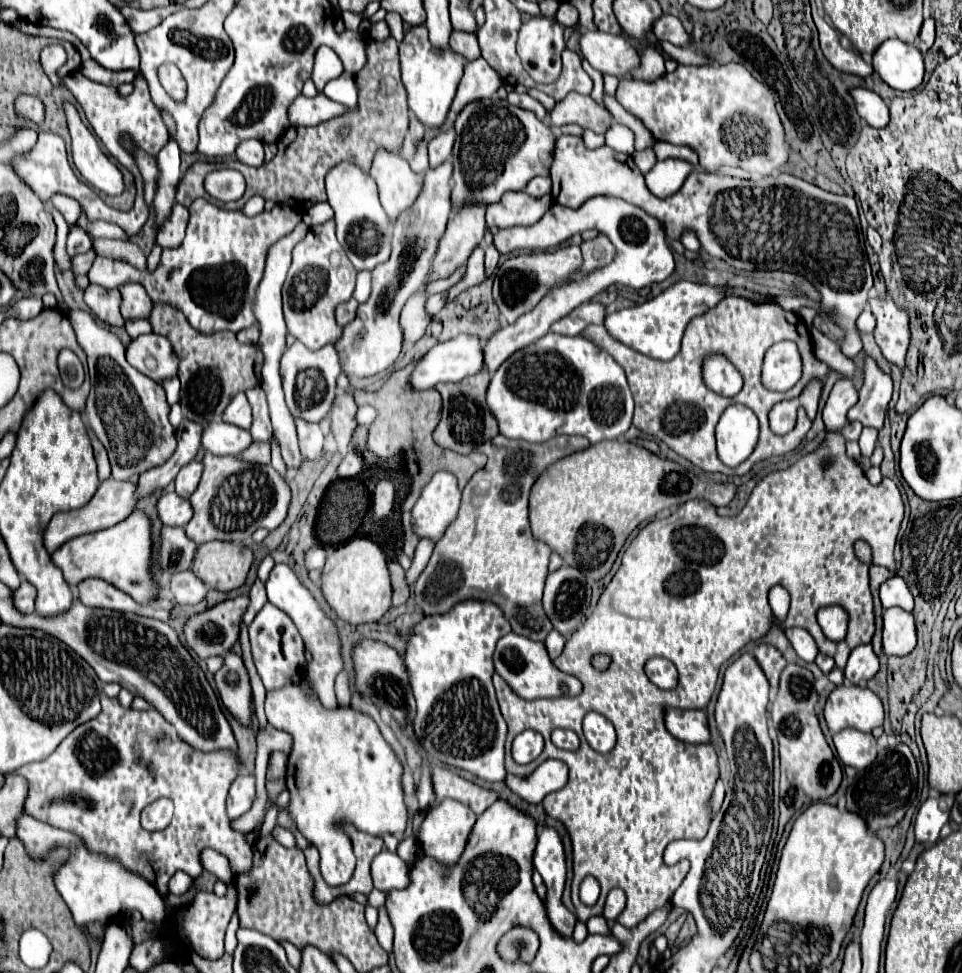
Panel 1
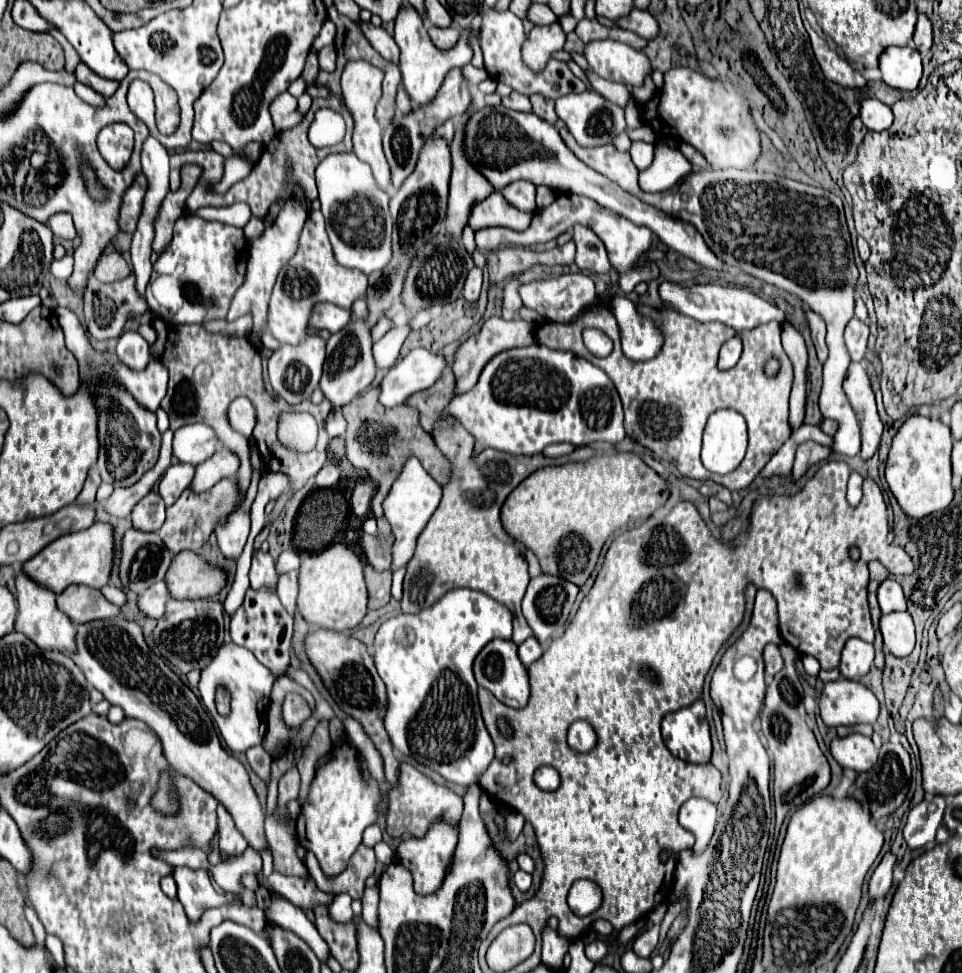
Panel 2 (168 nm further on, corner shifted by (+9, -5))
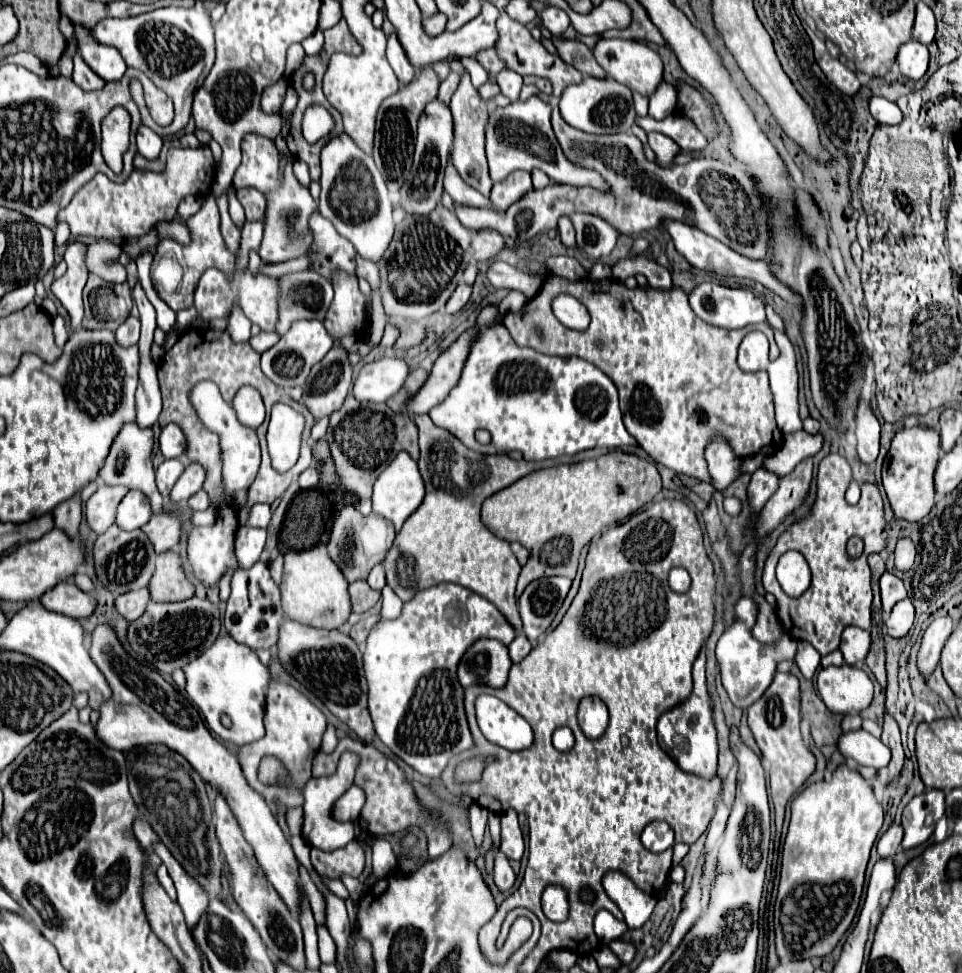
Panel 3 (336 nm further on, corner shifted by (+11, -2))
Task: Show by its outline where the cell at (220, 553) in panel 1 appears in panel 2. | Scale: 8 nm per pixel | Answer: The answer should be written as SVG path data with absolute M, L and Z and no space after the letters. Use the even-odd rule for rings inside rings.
M181 551L173 557L165 583L169 595L175 599L205 599L223 589L225 573L203 563L197 553Z

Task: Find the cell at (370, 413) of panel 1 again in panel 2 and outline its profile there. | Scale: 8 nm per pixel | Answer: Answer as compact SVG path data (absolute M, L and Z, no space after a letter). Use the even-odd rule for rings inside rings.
M333 411L329 417L327 417L327 425L325 425L329 437L341 437L345 433L345 419L341 415L341 411Z

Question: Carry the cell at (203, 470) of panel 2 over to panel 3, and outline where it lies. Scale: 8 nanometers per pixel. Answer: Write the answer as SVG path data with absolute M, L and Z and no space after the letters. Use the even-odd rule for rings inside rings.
M191 462L185 472L181 474L181 478L177 480L173 492L171 492L171 500L173 502L185 502L189 500L195 492L199 492L203 488L203 482L205 482L205 468L197 462Z

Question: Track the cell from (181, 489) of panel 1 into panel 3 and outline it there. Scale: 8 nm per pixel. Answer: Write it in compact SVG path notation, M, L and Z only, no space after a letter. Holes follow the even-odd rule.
M173 458L173 460L165 460L159 468L157 468L157 488L161 492L161 496L167 500L175 482L179 480L179 476L183 474L185 470L185 464L183 460L179 458Z

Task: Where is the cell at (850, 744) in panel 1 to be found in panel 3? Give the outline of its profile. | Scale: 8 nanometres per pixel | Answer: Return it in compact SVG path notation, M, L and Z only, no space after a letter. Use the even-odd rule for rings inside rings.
M865 730L843 734L837 742L837 748L847 760L853 760L861 766L871 766L877 770L889 764L889 758L891 758L889 748L879 738L871 736Z

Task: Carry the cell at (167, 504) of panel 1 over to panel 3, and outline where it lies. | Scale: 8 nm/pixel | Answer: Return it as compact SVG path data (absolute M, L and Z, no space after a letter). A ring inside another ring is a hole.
M131 490L117 508L117 526L123 530L143 528L153 516L149 498L139 490Z

